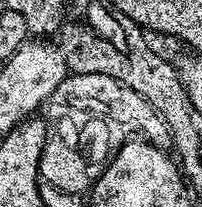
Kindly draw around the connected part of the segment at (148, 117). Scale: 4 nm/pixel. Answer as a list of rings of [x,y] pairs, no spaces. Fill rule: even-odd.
[[[69,73],[57,89],[51,93],[43,106],[43,118],[45,120],[45,136],[48,137],[48,151],[45,151],[44,167],[45,176],[52,179],[59,187],[65,190],[81,190],[89,183],[92,176],[97,175],[99,165],[102,164],[104,155],[110,148],[114,148],[118,141],[125,142],[128,139],[141,139],[156,147],[165,149],[170,146],[171,140],[167,121],[135,89],[115,81],[115,77],[107,77],[103,73]]]

